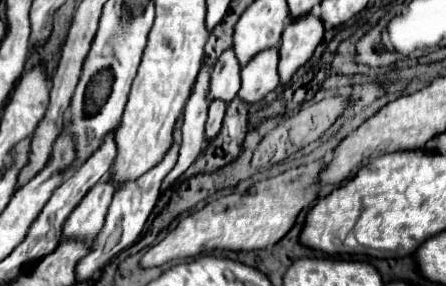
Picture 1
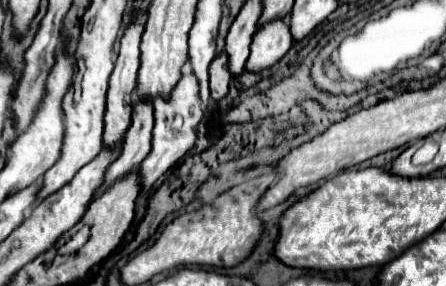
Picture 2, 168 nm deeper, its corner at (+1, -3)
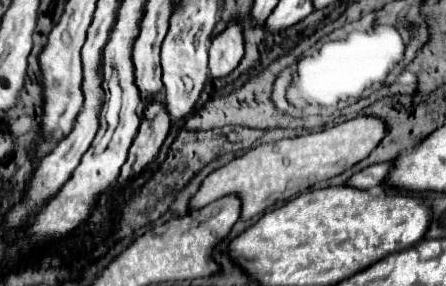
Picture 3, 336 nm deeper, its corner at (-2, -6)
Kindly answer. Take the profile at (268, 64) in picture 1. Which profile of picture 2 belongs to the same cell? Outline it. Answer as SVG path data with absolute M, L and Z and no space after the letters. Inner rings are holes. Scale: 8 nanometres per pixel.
M276 18L272 22L262 24L252 40L252 52L246 62L250 72L264 70L276 64L292 46L292 34L288 18Z

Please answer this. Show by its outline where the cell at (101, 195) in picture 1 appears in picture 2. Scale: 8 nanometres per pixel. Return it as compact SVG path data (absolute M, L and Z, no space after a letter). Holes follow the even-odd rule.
M148 98L136 100L132 106L132 122L130 128L124 134L124 152L120 154L120 160L112 164L112 172L108 172L108 184L112 180L118 180L120 176L128 174L132 168L138 168L144 156L150 152L150 136L154 126L154 114L152 114L152 102Z

